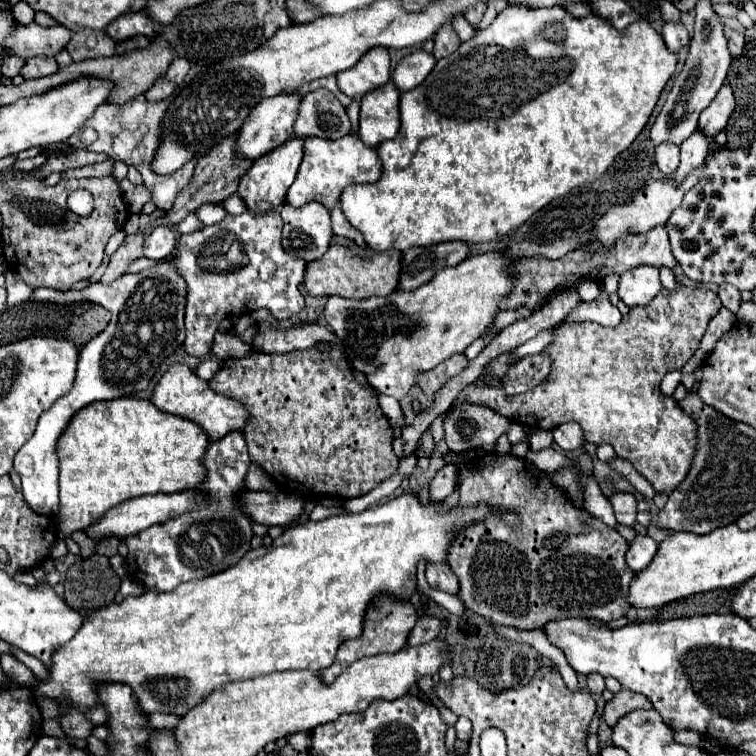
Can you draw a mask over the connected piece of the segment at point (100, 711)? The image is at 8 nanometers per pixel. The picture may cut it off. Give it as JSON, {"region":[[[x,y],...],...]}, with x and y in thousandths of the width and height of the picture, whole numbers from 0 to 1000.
{"region":[[[130,934],[112,942],[115,950],[118,950],[126,959],[140,959],[142,958],[142,940],[138,935]]]}

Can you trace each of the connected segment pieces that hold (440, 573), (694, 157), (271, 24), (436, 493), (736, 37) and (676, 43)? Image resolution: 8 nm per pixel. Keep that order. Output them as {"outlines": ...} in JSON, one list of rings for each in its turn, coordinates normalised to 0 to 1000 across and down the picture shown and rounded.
{"outlines":[[[[565,745],[565,771],[597,787],[607,784],[607,769],[591,745]]],[[[919,173],[919,179],[906,184],[901,189],[901,218],[890,229],[890,237],[901,239],[901,237],[906,237],[906,231],[911,226],[925,221],[930,216],[933,205],[938,202],[938,192],[940,192],[940,187],[935,181],[930,181],[930,173]]],[[[361,9],[351,22],[351,49],[356,52],[358,46],[364,46],[364,38],[374,38],[374,36],[382,36],[382,33],[385,33],[385,25],[382,25],[380,15]]],[[[589,615],[589,618],[573,631],[573,636],[570,636],[570,642],[567,642],[570,660],[586,663],[594,652],[599,652],[599,647],[604,644],[604,628],[607,628],[604,615]]],[[[962,36],[962,52],[964,52],[964,65],[967,65],[967,73],[978,75],[978,73],[983,70],[983,65],[985,65],[985,52],[983,52],[983,46]]],[[[880,30],[874,46],[877,46],[880,60],[888,70],[898,70],[901,62],[911,60],[911,44],[903,30]]]]}

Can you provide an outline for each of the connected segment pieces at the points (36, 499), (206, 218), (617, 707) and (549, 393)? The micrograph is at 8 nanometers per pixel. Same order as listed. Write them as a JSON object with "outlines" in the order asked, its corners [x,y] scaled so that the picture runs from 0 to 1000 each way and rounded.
{"outlines":[[[[226,343],[210,345],[205,356],[192,361],[168,361],[147,377],[118,377],[104,385],[79,386],[65,381],[45,384],[41,394],[49,398],[67,398],[78,402],[118,398],[136,403],[147,414],[147,425],[136,440],[123,446],[107,464],[102,480],[102,496],[97,515],[73,530],[73,538],[60,544],[49,560],[46,578],[41,578],[20,602],[20,623],[30,639],[30,657],[46,679],[73,684],[78,673],[78,607],[75,586],[83,570],[91,565],[104,541],[126,533],[165,525],[189,517],[197,501],[205,496],[210,483],[231,464],[245,448],[245,398],[247,374],[226,353]]],[[[287,269],[287,271],[279,271],[279,274],[263,274],[261,279],[261,287],[271,295],[271,298],[284,298],[290,292],[295,292],[300,284],[300,279],[295,279],[295,271]]],[[[821,911],[808,927],[803,927],[800,938],[798,938],[798,951],[806,962],[811,962],[824,946],[829,946],[837,938],[858,938],[861,927],[853,919],[845,917],[835,917],[832,911]]],[[[896,377],[890,385],[874,382],[872,390],[856,406],[835,406],[816,433],[798,433],[784,425],[742,427],[731,438],[731,451],[721,459],[721,467],[729,472],[729,493],[718,507],[705,512],[705,517],[671,525],[665,512],[644,507],[644,499],[671,496],[671,488],[679,483],[673,478],[676,464],[671,464],[642,483],[631,504],[620,507],[604,522],[597,541],[612,533],[644,536],[647,541],[671,552],[673,557],[689,560],[700,567],[724,567],[724,570],[734,567],[747,557],[761,557],[769,562],[779,586],[811,589],[813,599],[824,607],[832,607],[837,618],[864,642],[866,649],[888,652],[903,636],[903,631],[914,618],[919,602],[919,560],[914,552],[906,549],[901,538],[896,538],[890,525],[877,528],[872,507],[882,493],[901,491],[903,483],[917,472],[927,446],[933,443],[938,425],[948,417],[951,409],[954,398],[948,388],[943,388],[940,382]]]]}

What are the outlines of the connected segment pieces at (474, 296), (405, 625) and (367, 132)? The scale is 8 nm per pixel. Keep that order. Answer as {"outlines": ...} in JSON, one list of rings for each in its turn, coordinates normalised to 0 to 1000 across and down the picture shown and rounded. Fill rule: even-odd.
{"outlines":[[[[668,332],[623,337],[602,353],[589,353],[549,385],[475,398],[438,390],[427,417],[451,448],[464,483],[483,493],[501,520],[530,528],[549,509],[554,491],[567,491],[591,472],[612,467],[652,430],[663,414],[663,396],[673,393],[684,374],[681,353],[689,343]]],[[[499,790],[496,798],[491,798],[491,803],[485,806],[480,840],[472,843],[472,845],[454,848],[454,851],[448,853],[443,877],[422,890],[425,901],[427,901],[427,903],[440,903],[440,901],[443,901],[464,877],[470,877],[472,872],[491,869],[491,866],[501,866],[501,864],[522,864],[522,861],[530,861],[530,858],[538,853],[538,843],[541,843],[546,827],[552,824],[552,819],[554,819],[554,813],[552,813],[552,808],[549,808],[549,803],[546,803],[544,798],[522,795],[522,792],[517,792],[517,790]]],[[[515,107],[507,115],[488,120],[478,131],[475,181],[485,194],[499,194],[504,187],[520,184],[525,179],[528,128],[530,128],[530,123]]]]}

